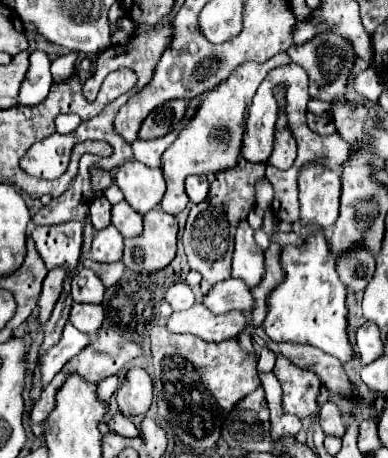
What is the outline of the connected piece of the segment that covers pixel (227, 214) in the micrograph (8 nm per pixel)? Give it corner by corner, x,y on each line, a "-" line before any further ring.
239,158
237,166
227,168
223,172
217,172
213,176
213,182
209,186
209,194
207,194
205,202
195,204
189,212
189,218
187,218
187,224
185,224
185,230
183,230
183,248
185,248
185,254
187,254
189,266
203,276
203,280
201,280
201,292
203,294
209,294
213,284
219,284
219,282
229,278
231,254
233,254
233,228
237,228
237,224
241,220
247,220
247,214
253,210
253,206
255,206
255,184
265,178
265,168
267,166
263,162
255,164
255,162
247,162
245,158

